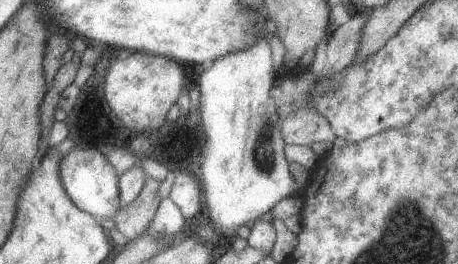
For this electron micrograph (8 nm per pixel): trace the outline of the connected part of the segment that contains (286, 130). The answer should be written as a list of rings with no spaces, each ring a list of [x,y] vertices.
[[[300,107],[297,113],[281,119],[280,128],[286,145],[311,146],[317,141],[331,143],[336,138],[325,117],[317,115],[317,111],[311,111],[309,107]]]

